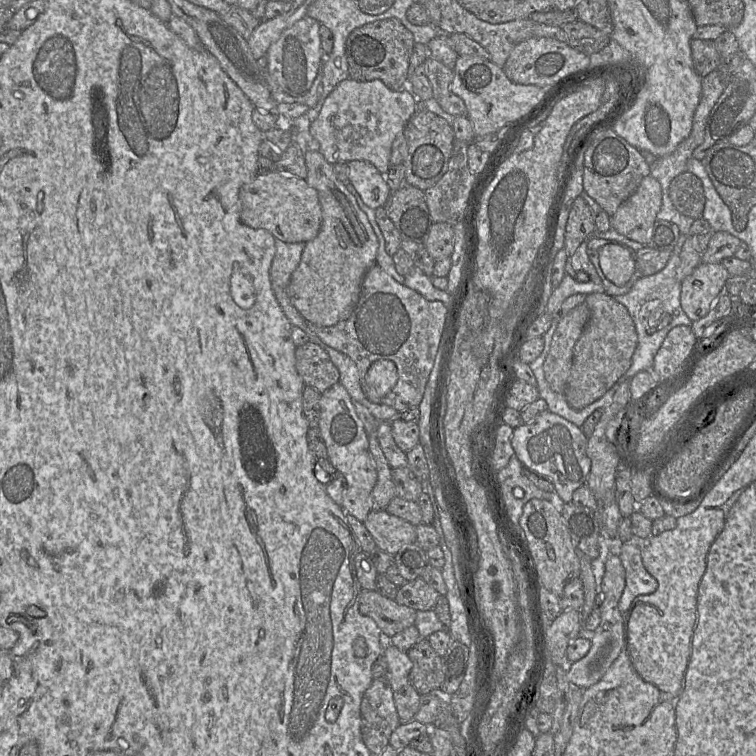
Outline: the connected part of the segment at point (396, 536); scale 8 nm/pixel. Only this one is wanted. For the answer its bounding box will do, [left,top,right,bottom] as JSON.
[363,510,417,556]

